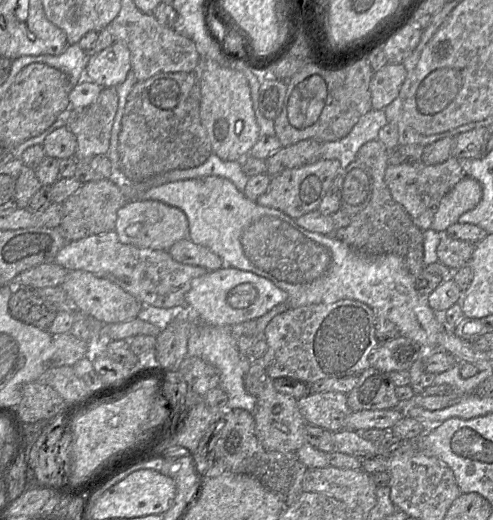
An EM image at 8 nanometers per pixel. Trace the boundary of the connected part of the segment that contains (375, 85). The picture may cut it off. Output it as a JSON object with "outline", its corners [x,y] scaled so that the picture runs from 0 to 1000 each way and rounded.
{"outline":[[[785,121],[759,138],[748,162],[755,208],[779,210],[807,183],[826,148],[826,135],[815,121]]]}

